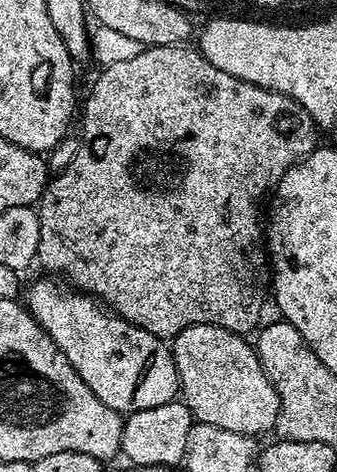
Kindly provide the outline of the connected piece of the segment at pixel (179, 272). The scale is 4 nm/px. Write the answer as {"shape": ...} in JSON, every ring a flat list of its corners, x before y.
{"shape":[[189,44,150,46,141,49,139,56,134,56,132,60,111,64,100,71,102,74,94,80,93,87,85,98,85,115,81,118,78,152,67,168,50,177,49,185,45,187,36,207,39,220,36,261,41,262,42,268,45,269,42,271,60,276,70,287,100,300,123,320,151,332,162,340,172,340,179,332,183,332,183,328,194,324,227,328,242,336,248,335,248,330,258,329,263,300,271,294,271,267,263,237,261,197,264,196,265,190,272,191,277,181,294,164,312,150,316,150,319,145,318,128,307,113,300,115,301,119,290,128,289,135,277,130,273,122,280,120,281,113,293,114,299,110,297,103,292,102,286,94,264,90,247,80,239,80,231,76,231,72,215,68,215,64,211,64,191,47]]}

